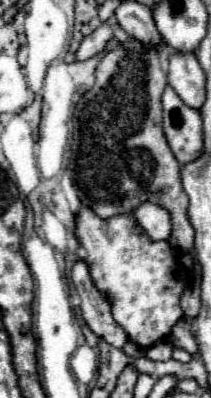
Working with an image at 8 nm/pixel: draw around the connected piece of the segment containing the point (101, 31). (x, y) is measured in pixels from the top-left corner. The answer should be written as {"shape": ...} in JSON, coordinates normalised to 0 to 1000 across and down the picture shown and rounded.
{"shape":[[[531,40],[531,45],[521,45],[502,60],[483,60],[455,80],[436,80],[427,90],[408,90],[408,95],[389,101],[370,131],[360,131],[360,151],[417,151],[417,146],[455,141],[464,131],[483,131],[483,126],[502,121],[502,106],[531,95],[531,70],[521,70],[521,60],[540,60],[540,55],[550,55],[550,50],[540,50],[540,40]]]}

